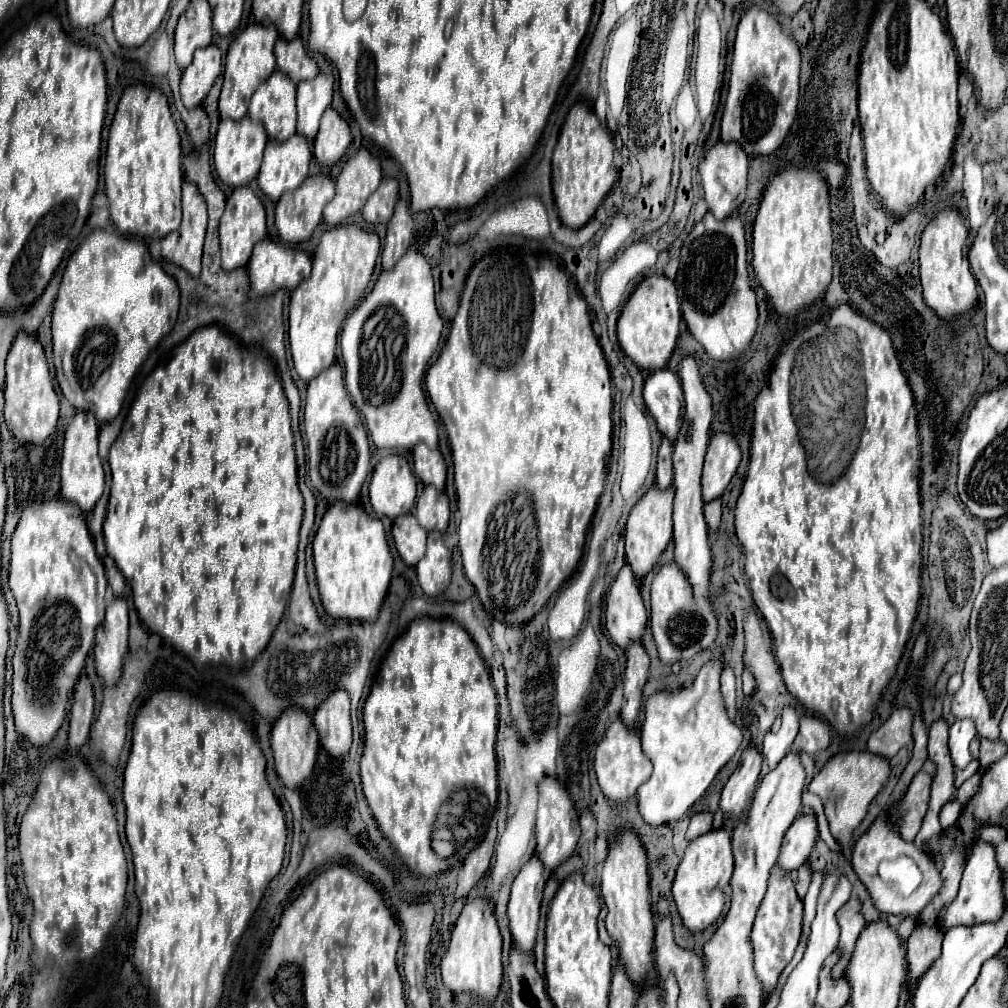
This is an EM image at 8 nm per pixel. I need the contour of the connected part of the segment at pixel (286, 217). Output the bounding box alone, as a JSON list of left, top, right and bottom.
[276,174,334,244]

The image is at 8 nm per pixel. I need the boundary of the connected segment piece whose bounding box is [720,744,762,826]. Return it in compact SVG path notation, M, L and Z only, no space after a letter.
M750 744L742 752L742 760L740 760L738 768L734 770L734 774L730 776L730 780L726 782L726 786L722 790L720 808L728 816L728 820L726 820L728 826L736 824L736 820L750 806L750 794L754 794L760 766L762 766L762 754L754 744Z

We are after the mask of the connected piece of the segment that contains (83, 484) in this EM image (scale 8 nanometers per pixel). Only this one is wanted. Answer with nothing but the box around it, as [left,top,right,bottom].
[60,410,104,512]

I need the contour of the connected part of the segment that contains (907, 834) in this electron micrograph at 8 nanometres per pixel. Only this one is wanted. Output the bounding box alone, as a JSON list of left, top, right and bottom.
[899,770,932,842]

